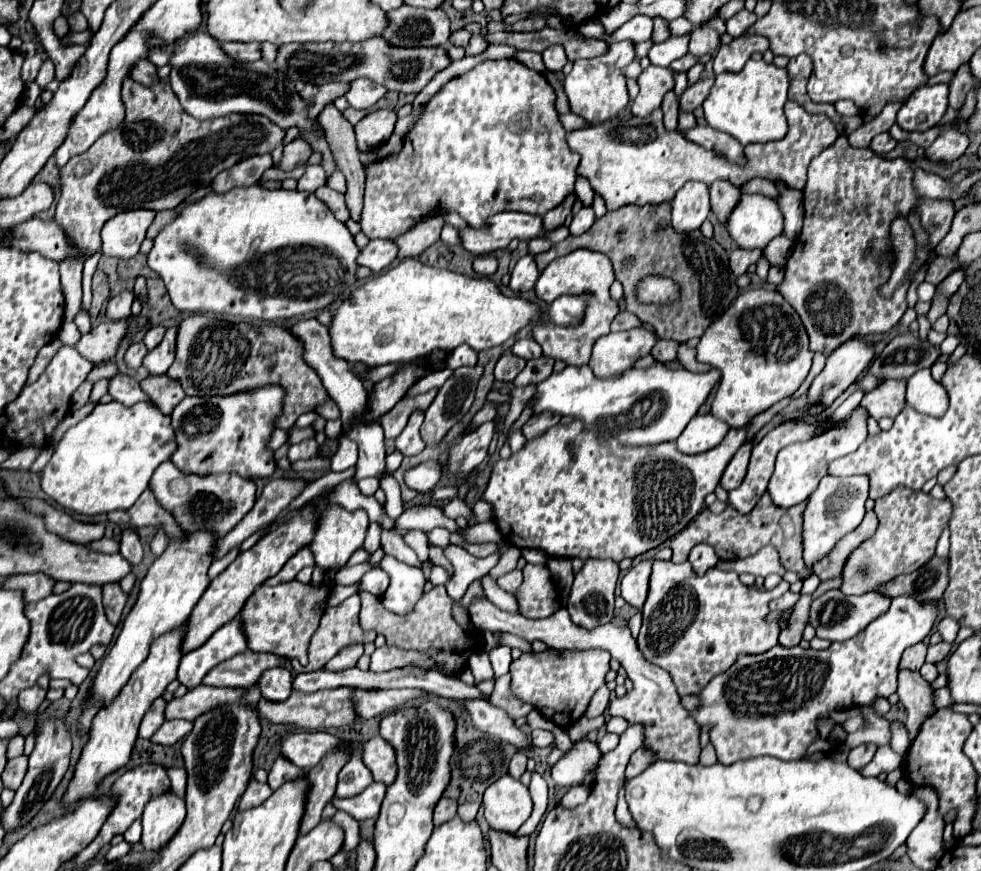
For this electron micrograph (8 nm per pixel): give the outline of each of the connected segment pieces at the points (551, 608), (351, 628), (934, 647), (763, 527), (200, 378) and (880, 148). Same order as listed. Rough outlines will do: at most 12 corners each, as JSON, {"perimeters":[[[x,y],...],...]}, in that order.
{"perimeters":[[[525,564],[517,602],[527,618],[561,604],[547,566]],[[359,596],[329,606],[313,634],[309,662],[293,672],[323,668],[343,648],[374,642],[359,626]],[[929,644],[927,662],[941,662],[949,656],[951,644]],[[763,494],[749,514],[703,508],[673,540],[673,562],[707,542],[723,560],[773,546],[805,572],[805,504],[777,508]],[[179,324],[167,370],[187,396],[287,390],[277,428],[329,400],[283,326]],[[889,132],[873,138],[871,150],[883,156],[893,150],[897,142]]]}

